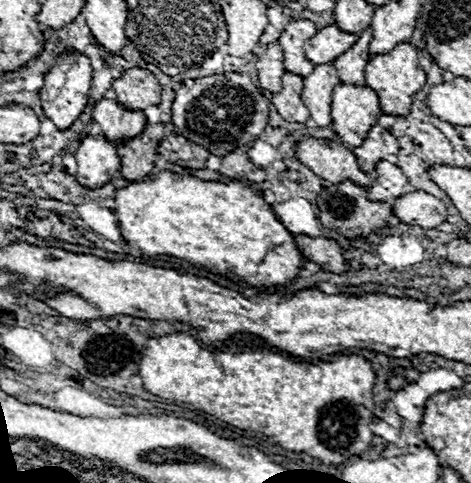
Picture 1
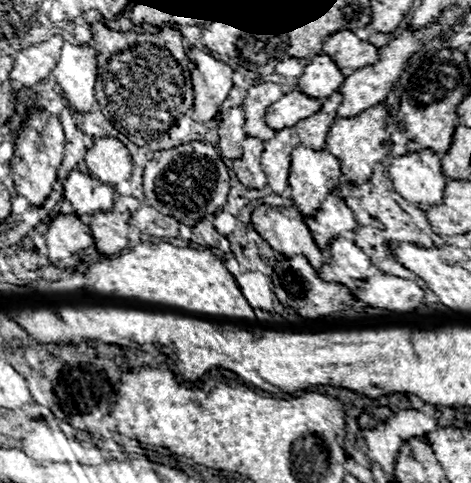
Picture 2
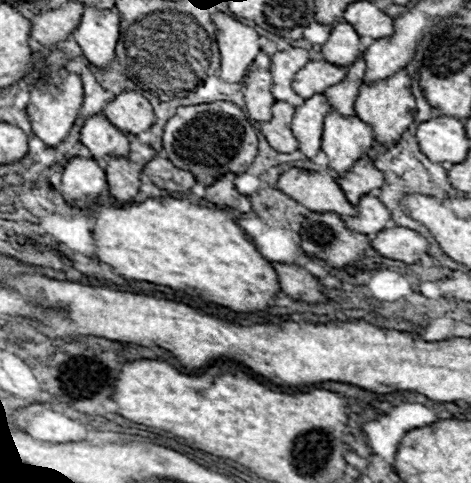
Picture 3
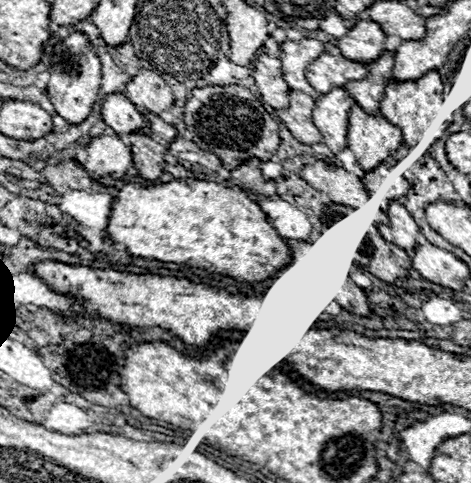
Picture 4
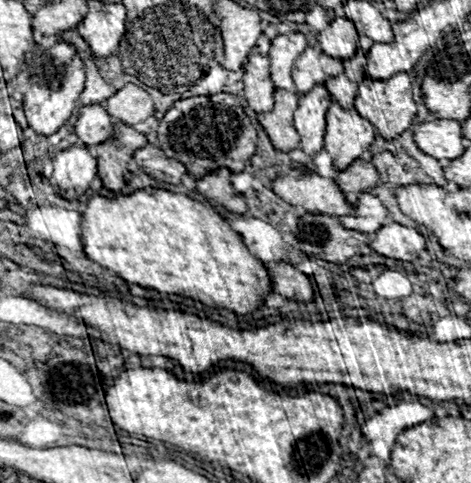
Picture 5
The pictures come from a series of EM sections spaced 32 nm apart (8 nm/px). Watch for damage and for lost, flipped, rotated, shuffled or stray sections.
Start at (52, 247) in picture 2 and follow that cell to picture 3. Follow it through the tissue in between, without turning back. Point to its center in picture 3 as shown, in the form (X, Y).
(83, 182)

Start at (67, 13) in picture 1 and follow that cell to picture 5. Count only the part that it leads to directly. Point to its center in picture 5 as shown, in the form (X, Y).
(54, 18)

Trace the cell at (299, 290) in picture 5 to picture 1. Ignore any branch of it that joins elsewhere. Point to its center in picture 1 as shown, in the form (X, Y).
(318, 250)

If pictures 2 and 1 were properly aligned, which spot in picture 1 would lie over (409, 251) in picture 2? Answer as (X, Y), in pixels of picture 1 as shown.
(438, 169)

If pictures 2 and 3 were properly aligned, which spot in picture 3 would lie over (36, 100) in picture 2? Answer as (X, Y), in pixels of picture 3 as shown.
(55, 60)

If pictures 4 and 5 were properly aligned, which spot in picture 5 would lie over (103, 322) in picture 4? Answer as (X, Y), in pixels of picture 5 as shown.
(100, 345)

